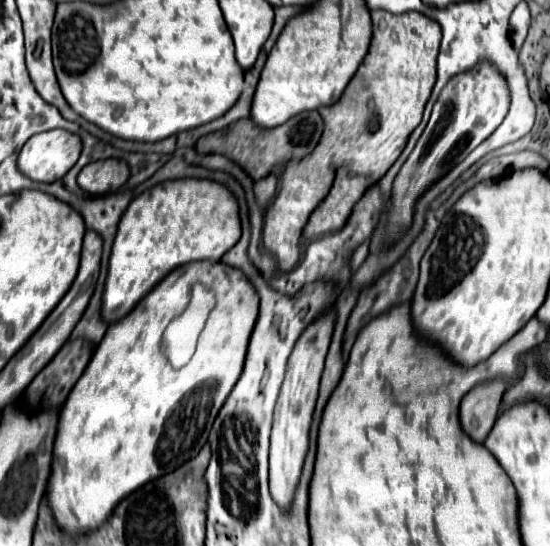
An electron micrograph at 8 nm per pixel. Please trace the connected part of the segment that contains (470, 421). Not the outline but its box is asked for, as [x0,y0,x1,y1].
[459,380,507,444]

